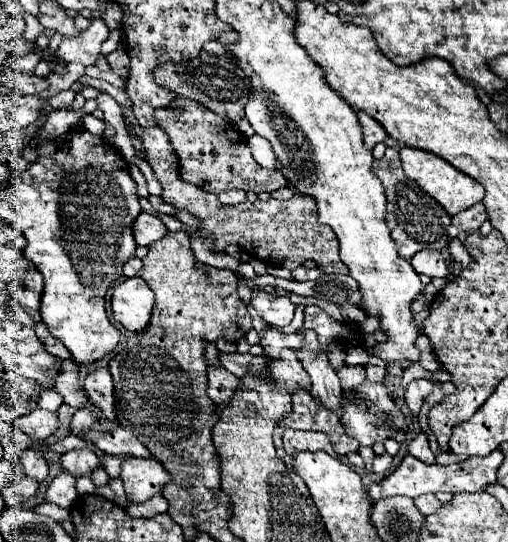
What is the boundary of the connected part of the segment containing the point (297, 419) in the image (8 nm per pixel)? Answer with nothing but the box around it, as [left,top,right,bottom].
[273,391,359,471]

